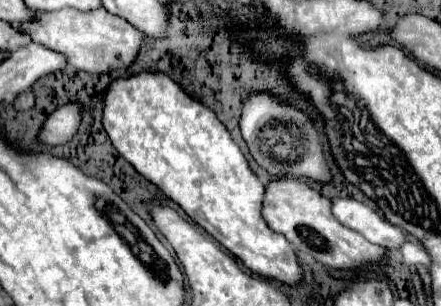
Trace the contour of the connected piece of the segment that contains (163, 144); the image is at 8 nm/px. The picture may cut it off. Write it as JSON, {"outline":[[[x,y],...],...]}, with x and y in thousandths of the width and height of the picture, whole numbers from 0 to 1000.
{"outline":[[[324,232],[315,245],[274,252],[243,278],[234,304],[234,422],[243,428],[256,480],[342,598],[351,598],[383,650],[392,650],[447,735],[456,735],[474,768],[483,768],[510,814],[551,853],[551,866],[610,912],[633,912],[655,931],[678,931],[687,886],[678,873],[673,833],[660,794],[615,755],[592,716],[592,663],[601,611],[565,552],[560,520],[546,487],[524,454],[519,428],[483,356],[438,324],[420,291],[397,271],[383,245],[365,232]]]}

